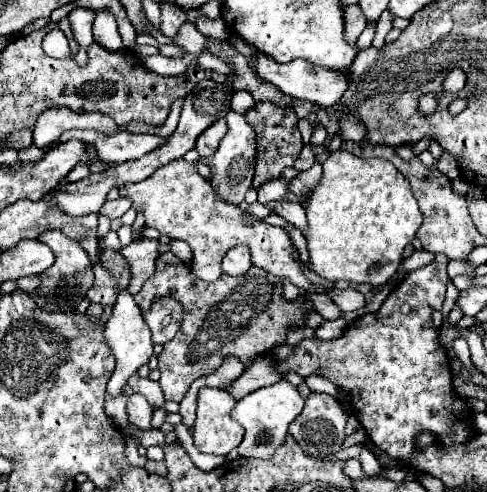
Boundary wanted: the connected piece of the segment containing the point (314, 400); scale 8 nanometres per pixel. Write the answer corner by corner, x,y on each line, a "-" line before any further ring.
311,393
305,399
305,407
303,407
301,415
295,419
295,423
291,423
289,433
293,435
293,439
299,443
299,447
307,455
325,459
337,451
341,451
341,443
345,439
345,423
347,423
347,413
341,409
341,405
331,395

